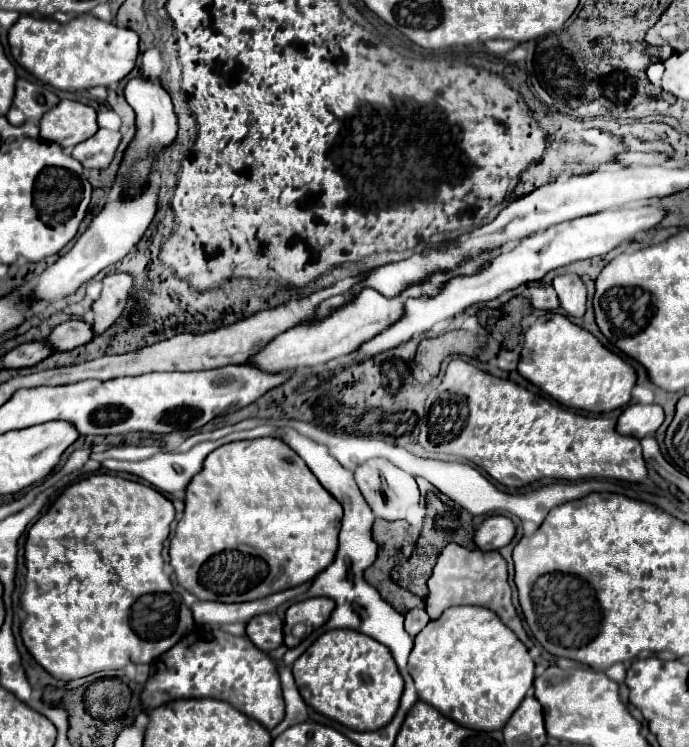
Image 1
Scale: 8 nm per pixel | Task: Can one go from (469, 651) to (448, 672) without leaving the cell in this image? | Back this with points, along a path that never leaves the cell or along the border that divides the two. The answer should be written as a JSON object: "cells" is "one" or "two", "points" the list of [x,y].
{"cells":"one","points":[[457,661]]}

